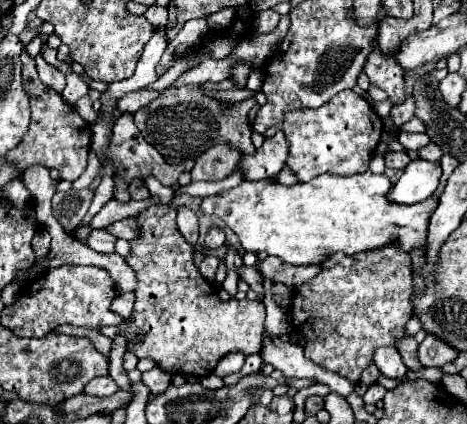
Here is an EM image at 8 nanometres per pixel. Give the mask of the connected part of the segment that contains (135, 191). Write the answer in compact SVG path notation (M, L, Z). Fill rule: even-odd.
M134 179L129 184L128 192L130 193L131 199L136 201L144 200L151 195L148 189L144 186L144 182L140 179Z

